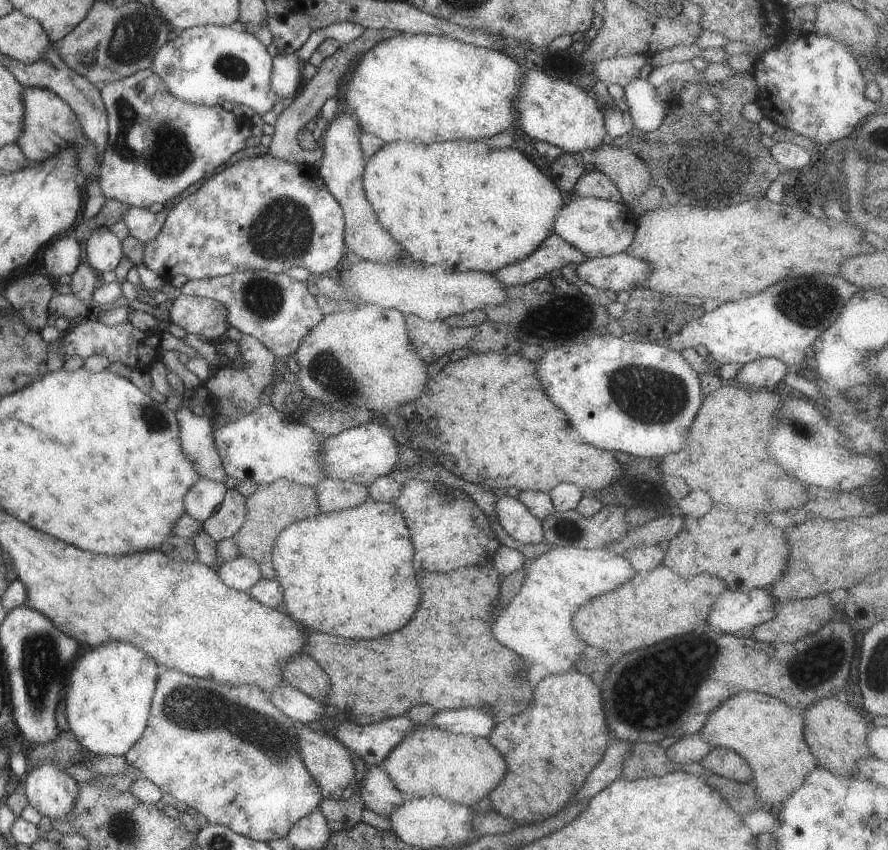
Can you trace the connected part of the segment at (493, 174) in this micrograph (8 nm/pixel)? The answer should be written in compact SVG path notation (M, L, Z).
M481 139L467 142L464 140L459 140L459 142L439 142L439 144L436 142L425 144L411 141L395 141L384 144L365 162L362 172L362 187L364 188L366 199L373 207L378 221L387 229L393 240L402 246L403 260L408 259L409 263L414 262L425 265L441 264L447 274L457 271L493 272L505 265L522 261L547 238L547 235L553 233L554 219L565 203L563 194L554 185L554 182L549 177L545 177L519 150L511 147L501 148L501 150L495 148L493 150L493 148L487 148L485 142L482 142Z

